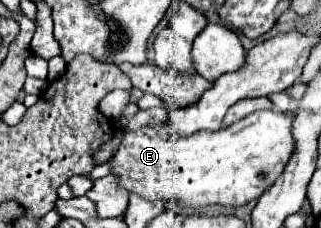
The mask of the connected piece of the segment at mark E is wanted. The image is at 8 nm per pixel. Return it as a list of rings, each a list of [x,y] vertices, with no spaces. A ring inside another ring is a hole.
[[[257,110],[229,128],[221,128],[217,132],[199,132],[187,138],[175,138],[175,134],[171,134],[169,122],[135,132],[127,130],[119,150],[111,158],[113,174],[119,176],[123,188],[141,194],[147,200],[167,200],[171,204],[183,204],[191,208],[201,208],[207,204],[243,206],[269,190],[291,160],[295,152],[293,120],[293,112],[279,114],[275,110]]]

